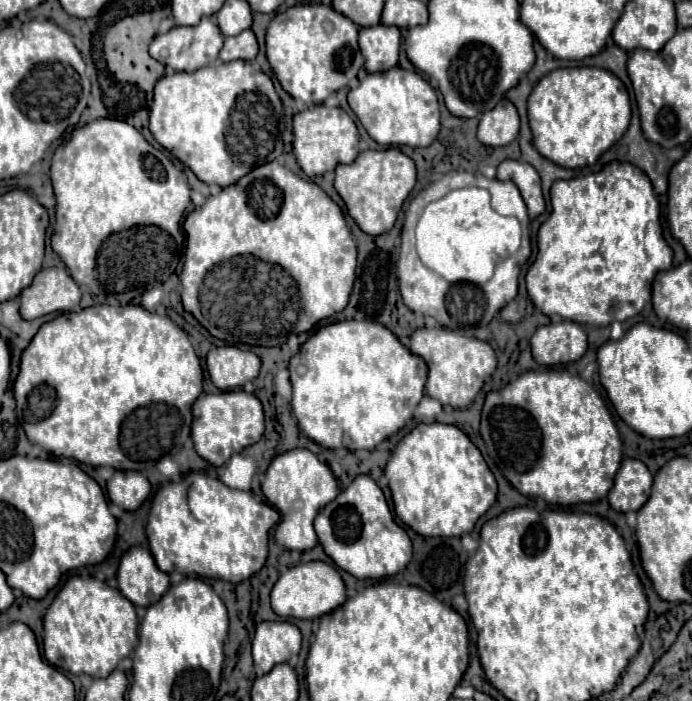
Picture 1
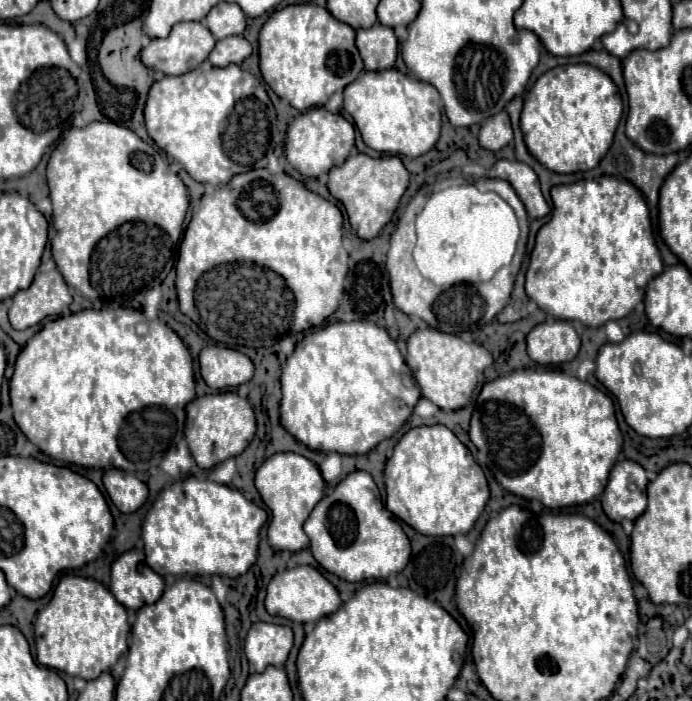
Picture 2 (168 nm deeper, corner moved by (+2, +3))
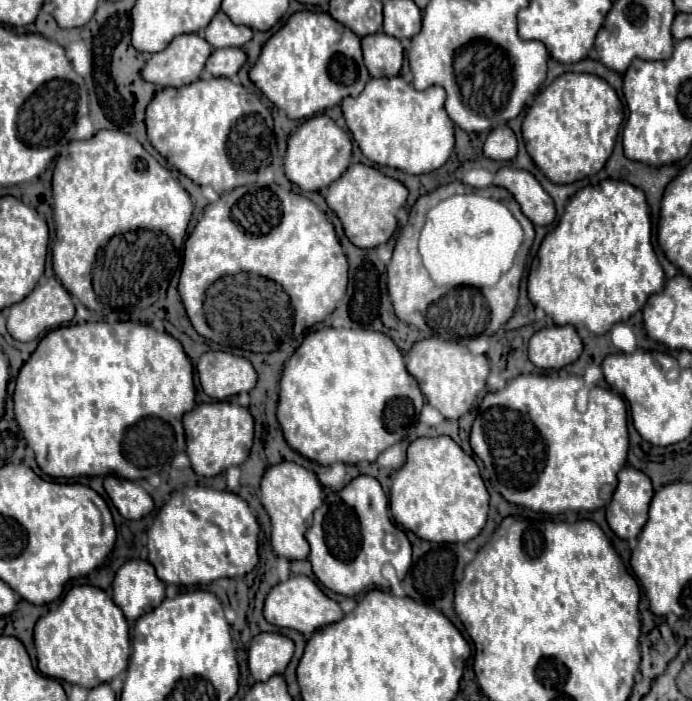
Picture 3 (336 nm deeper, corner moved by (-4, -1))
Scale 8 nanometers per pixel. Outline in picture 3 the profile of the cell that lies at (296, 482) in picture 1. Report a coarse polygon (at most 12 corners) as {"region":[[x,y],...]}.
{"region":[[295,462],[269,466],[261,504],[271,546],[305,560],[305,532],[323,504],[315,472]]}

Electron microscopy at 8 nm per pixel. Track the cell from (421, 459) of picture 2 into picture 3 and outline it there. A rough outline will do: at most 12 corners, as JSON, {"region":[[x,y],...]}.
{"region":[[449,436],[417,438],[393,476],[395,522],[469,542],[487,522],[477,462]]}

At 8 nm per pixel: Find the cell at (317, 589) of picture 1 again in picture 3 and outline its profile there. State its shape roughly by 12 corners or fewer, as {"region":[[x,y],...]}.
{"region":[[309,576],[279,582],[265,620],[305,636],[341,620],[341,606]]}

